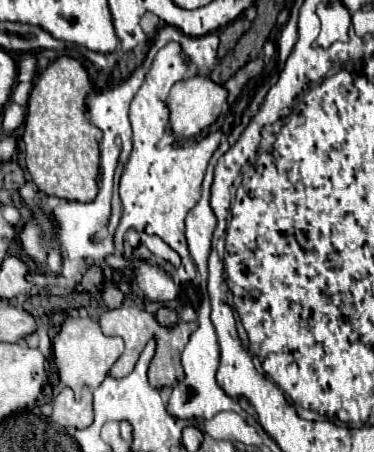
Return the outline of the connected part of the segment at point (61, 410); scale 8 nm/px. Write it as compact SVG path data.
M61 387L53 401L51 419L61 427L85 429L93 423L93 407L91 395L85 393L81 399L75 399L75 393L69 387Z

